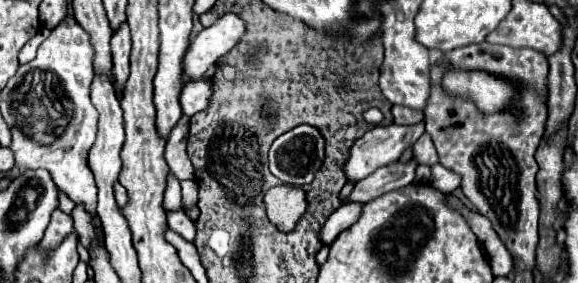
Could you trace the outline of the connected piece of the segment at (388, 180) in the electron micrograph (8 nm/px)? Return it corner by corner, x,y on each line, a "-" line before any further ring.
413,159
409,163
395,161
391,165
379,167
371,175
367,175
365,179
357,181
349,201
369,203
371,199
377,199
377,197
381,197
381,195
385,195
389,191
411,185
411,181
415,177
415,167
417,167
417,163

